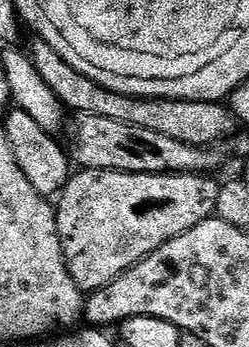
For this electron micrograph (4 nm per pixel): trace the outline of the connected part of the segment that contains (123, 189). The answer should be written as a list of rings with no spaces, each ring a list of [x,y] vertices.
[[[77,170],[75,174],[69,178],[68,184],[66,184],[64,190],[60,192],[58,202],[55,204],[58,237],[60,238],[60,244],[62,245],[62,253],[64,254],[64,260],[66,261],[66,269],[70,273],[74,285],[78,285],[81,292],[84,293],[97,291],[100,287],[105,287],[114,279],[114,277],[126,273],[126,269],[130,269],[138,261],[145,259],[147,255],[154,251],[154,249],[166,245],[166,241],[170,241],[182,233],[194,229],[194,225],[198,225],[202,221],[213,218],[216,214],[216,202],[218,201],[219,188],[220,183],[217,182],[217,180],[212,180],[212,177],[209,177],[204,173],[198,175],[143,175],[142,173],[126,173],[125,171]]]

